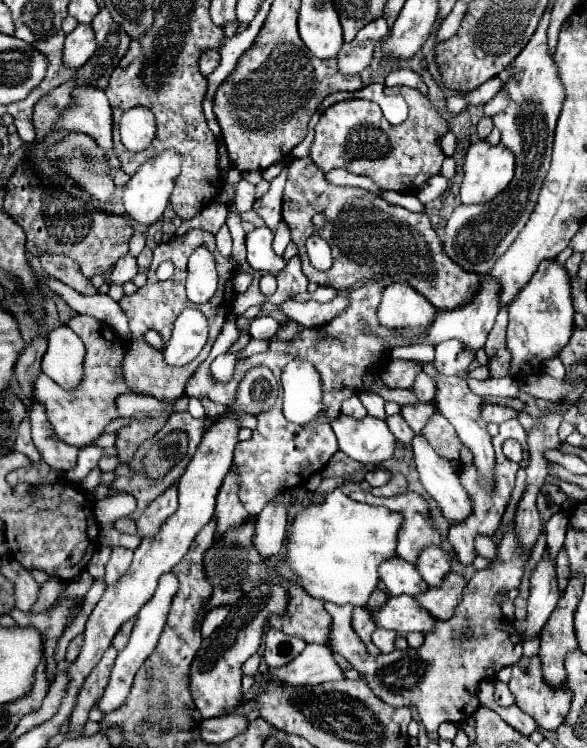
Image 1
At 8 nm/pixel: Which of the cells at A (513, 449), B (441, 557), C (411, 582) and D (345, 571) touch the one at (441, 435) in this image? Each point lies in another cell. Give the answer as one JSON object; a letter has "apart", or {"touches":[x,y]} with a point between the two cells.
{"A":"apart","B":"apart","C":"apart","D":"apart"}

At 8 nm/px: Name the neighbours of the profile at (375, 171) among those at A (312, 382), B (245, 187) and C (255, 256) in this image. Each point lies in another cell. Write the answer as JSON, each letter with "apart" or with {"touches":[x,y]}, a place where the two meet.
{"A":"apart","B":"apart","C":"apart"}

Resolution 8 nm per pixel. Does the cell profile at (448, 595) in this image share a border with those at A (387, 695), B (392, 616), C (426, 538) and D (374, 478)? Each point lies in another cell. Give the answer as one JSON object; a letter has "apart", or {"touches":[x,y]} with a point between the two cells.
{"A":{"touches":[455,606]},"B":{"touches":[424,608]},"C":"apart","D":"apart"}

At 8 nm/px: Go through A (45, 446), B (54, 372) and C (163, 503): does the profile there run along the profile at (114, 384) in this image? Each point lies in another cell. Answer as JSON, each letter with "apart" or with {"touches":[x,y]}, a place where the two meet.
{"A":{"touches":[52,427]},"B":{"touches":[82,364]},"C":"apart"}

